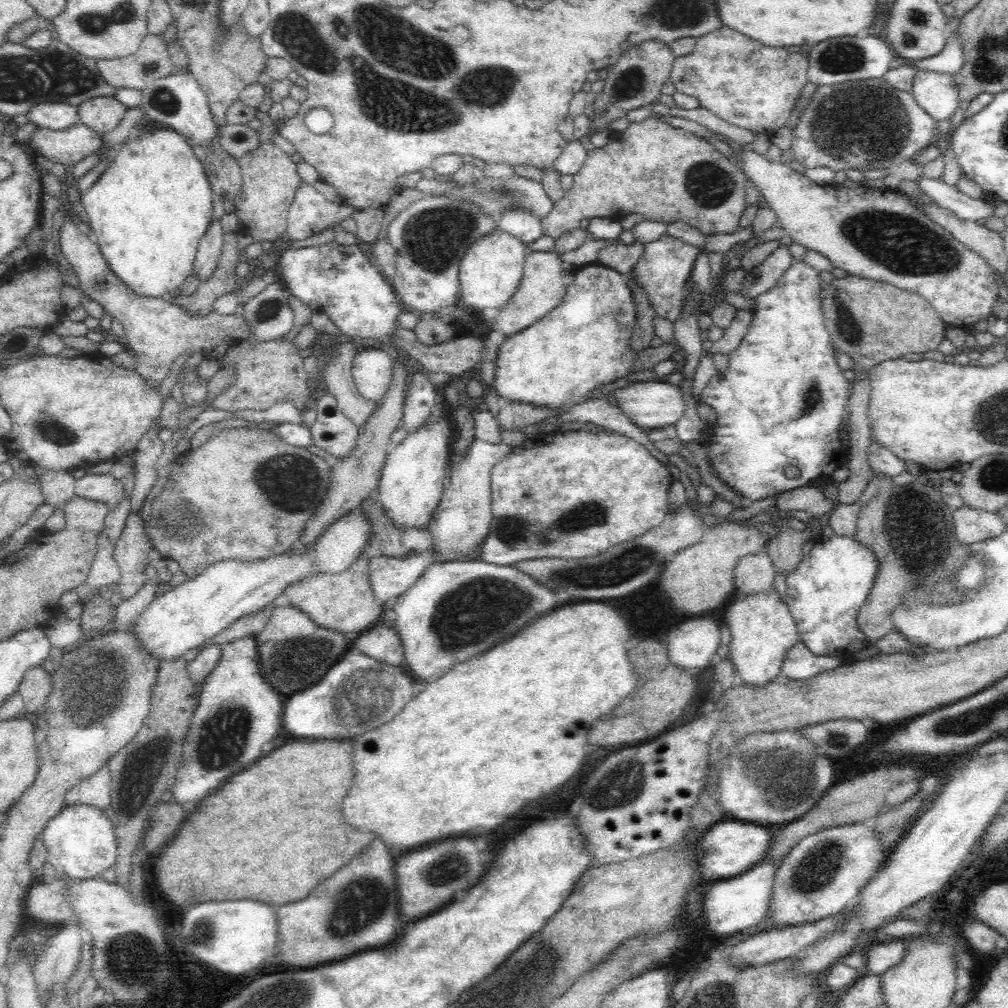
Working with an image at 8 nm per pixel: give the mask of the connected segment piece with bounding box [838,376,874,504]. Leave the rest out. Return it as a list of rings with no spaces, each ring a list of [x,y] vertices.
[[[860,376],[854,384],[850,384],[850,390],[852,390],[852,396],[848,400],[848,408],[846,408],[846,414],[850,416],[852,420],[852,436],[850,436],[850,444],[848,444],[848,450],[852,452],[852,458],[850,458],[850,464],[846,460],[844,466],[848,466],[852,478],[848,482],[842,482],[838,488],[840,488],[840,500],[838,504],[854,504],[860,500],[860,496],[864,494],[866,486],[870,484],[870,480],[874,478],[872,474],[872,466],[868,464],[868,446],[874,442],[872,438],[872,428],[870,428],[870,418],[868,418],[868,408],[870,408],[870,398],[872,398],[872,382],[868,376]]]

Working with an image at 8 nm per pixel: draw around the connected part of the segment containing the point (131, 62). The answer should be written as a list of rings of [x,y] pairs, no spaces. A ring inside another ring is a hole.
[[[148,34],[138,52],[116,60],[96,60],[98,74],[112,88],[136,88],[142,92],[152,80],[176,72],[166,46],[162,36]]]

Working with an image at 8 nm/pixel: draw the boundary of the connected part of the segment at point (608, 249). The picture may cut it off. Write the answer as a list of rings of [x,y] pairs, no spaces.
[[[634,240],[632,244],[608,244],[600,250],[598,258],[602,260],[602,264],[622,272],[622,276],[626,276],[628,272],[634,270],[636,262],[642,258],[644,254],[644,242]]]

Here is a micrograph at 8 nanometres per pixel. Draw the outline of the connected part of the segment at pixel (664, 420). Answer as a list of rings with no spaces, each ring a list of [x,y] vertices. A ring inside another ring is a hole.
[[[654,380],[654,382],[638,382],[634,386],[618,390],[614,396],[614,402],[626,412],[626,416],[640,428],[648,430],[660,430],[664,426],[676,426],[678,420],[682,420],[686,412],[686,398],[680,388],[680,384],[670,384],[668,380]]]

